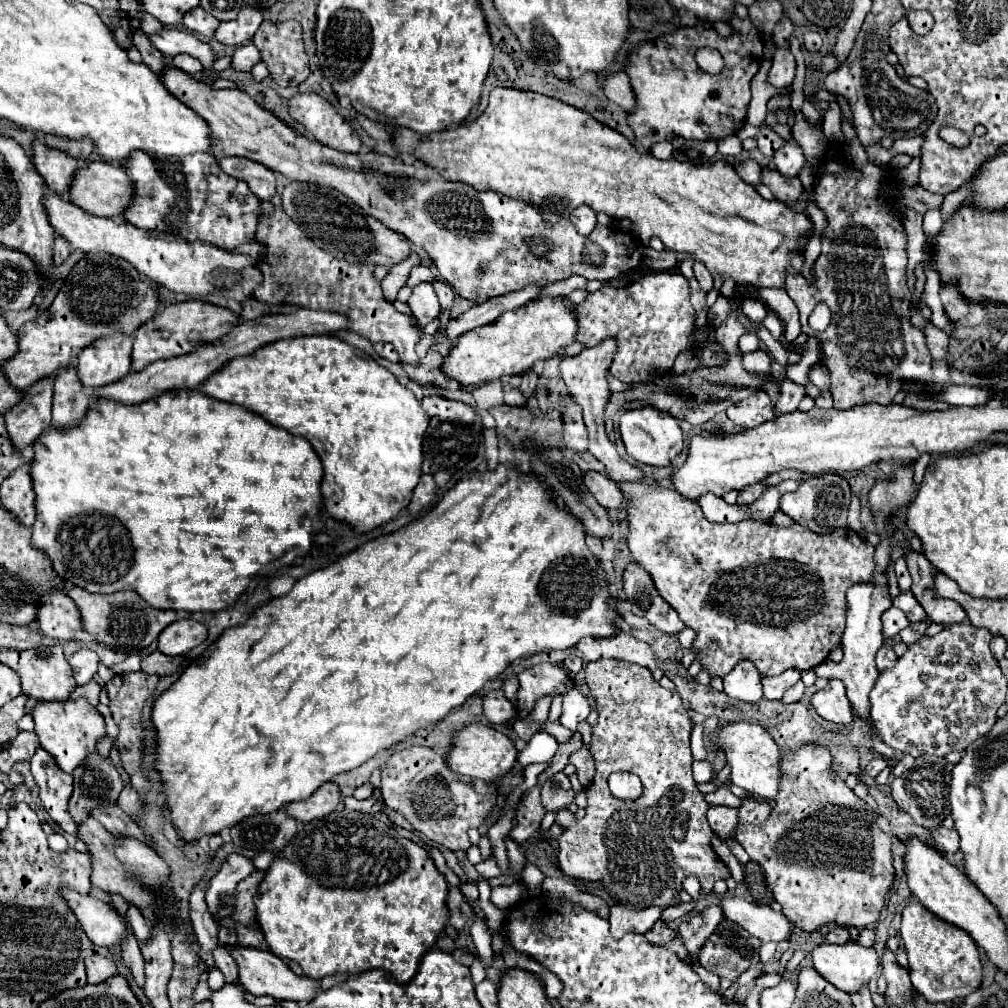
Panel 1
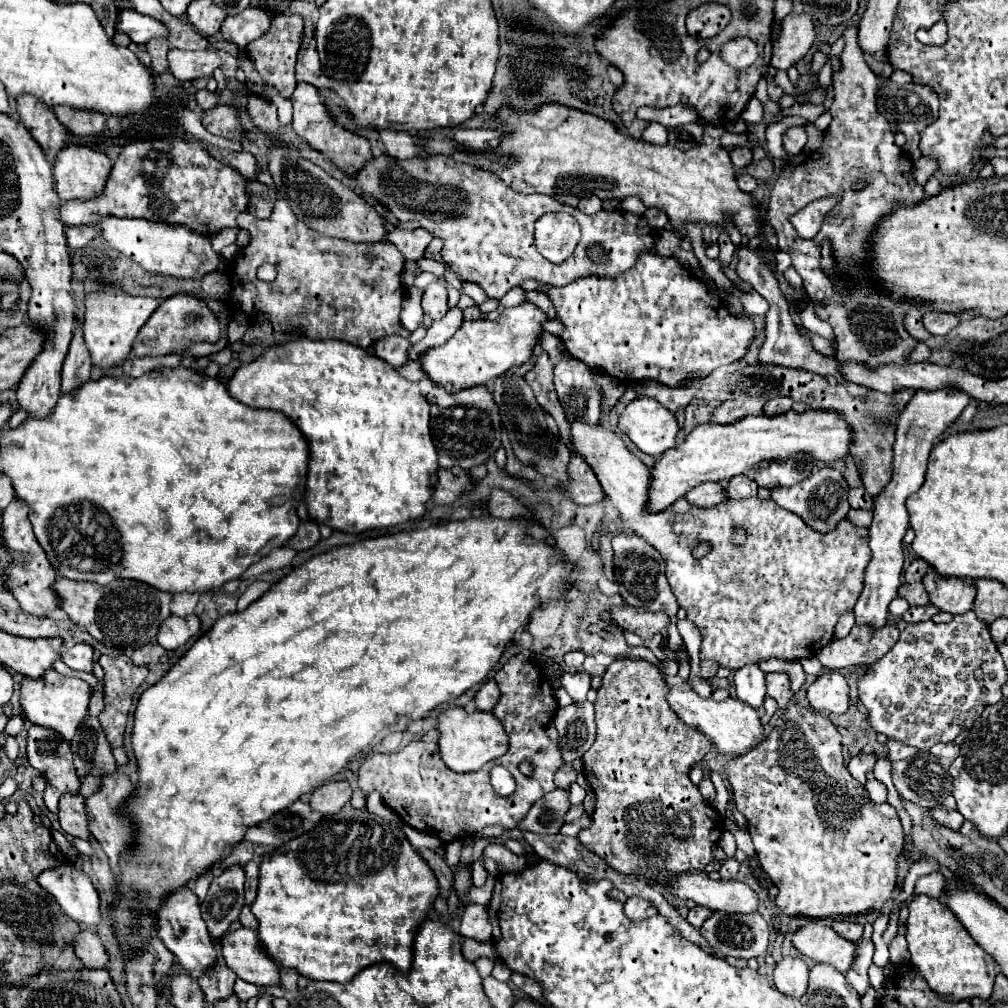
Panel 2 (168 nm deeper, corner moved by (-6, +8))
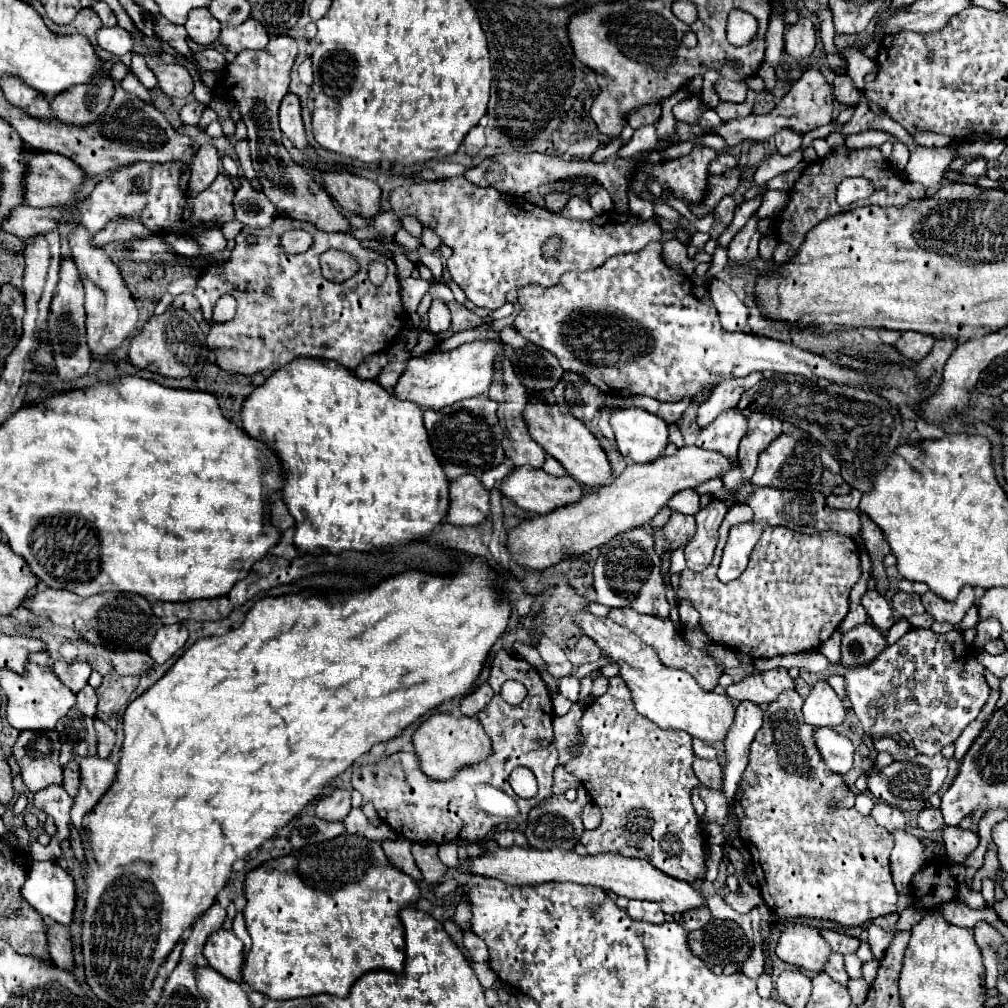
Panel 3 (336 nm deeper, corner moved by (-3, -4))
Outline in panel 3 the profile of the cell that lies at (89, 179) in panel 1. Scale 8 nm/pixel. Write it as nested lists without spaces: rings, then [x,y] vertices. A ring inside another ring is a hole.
[[[38,152],[28,156],[28,172],[24,176],[24,202],[32,208],[64,206],[84,186],[84,172],[66,156],[54,152]]]

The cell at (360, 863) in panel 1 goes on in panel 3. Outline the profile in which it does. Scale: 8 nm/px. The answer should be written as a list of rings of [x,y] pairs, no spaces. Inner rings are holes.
[[[342,834],[334,840],[322,842],[322,844],[308,844],[300,850],[294,850],[288,856],[282,858],[274,858],[264,862],[260,868],[254,868],[248,872],[246,882],[246,906],[244,906],[244,922],[246,922],[246,930],[252,938],[252,950],[244,960],[244,968],[242,968],[242,982],[248,984],[252,990],[264,994],[270,1000],[288,1000],[288,998],[302,998],[302,996],[314,996],[314,994],[334,994],[338,998],[344,998],[350,992],[350,986],[354,984],[354,980],[358,980],[362,974],[372,972],[372,970],[390,970],[400,974],[400,970],[404,968],[404,926],[398,918],[400,908],[404,906],[412,906],[418,902],[420,896],[420,888],[418,884],[404,872],[396,870],[388,858],[384,856],[384,850],[380,846],[380,842],[370,842],[364,836],[358,834]]]

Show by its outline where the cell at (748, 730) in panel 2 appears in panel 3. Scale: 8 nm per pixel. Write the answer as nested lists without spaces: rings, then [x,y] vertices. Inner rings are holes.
[[[582,610],[572,616],[572,620],[582,628],[586,636],[590,636],[600,648],[602,656],[608,656],[612,662],[620,666],[618,676],[622,676],[632,692],[634,708],[658,724],[660,728],[676,728],[684,730],[694,738],[702,738],[708,744],[722,742],[730,724],[734,722],[734,704],[728,696],[702,690],[688,672],[678,668],[668,668],[660,662],[656,652],[644,644],[634,632],[622,628],[610,618],[600,618]]]

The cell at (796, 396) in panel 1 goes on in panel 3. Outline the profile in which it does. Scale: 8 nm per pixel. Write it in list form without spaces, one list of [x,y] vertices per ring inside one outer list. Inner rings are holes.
[[[752,412],[748,416],[748,432],[744,436],[744,440],[740,442],[740,448],[738,448],[738,468],[742,470],[742,480],[732,488],[732,496],[724,498],[724,504],[728,504],[728,508],[732,504],[738,504],[738,496],[736,492],[746,486],[746,484],[752,484],[750,478],[756,470],[756,462],[758,462],[758,454],[772,442],[776,440],[778,436],[782,434],[782,420],[780,418],[774,418],[770,414],[762,414],[762,412]]]

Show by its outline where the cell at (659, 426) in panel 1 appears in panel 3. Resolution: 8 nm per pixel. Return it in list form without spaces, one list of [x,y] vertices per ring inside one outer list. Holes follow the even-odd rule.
[[[622,408],[610,416],[616,448],[628,462],[652,462],[668,444],[666,422],[642,408]]]

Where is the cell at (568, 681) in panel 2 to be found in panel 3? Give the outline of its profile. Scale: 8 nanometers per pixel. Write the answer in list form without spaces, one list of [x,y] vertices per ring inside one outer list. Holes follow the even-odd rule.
[[[564,676],[558,680],[560,686],[560,694],[570,698],[572,702],[578,702],[578,692],[580,692],[580,682],[574,676]]]

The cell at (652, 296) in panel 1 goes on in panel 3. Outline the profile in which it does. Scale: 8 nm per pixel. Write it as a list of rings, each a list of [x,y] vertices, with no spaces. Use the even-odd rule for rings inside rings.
[[[650,242],[644,250],[636,252],[636,254],[620,254],[620,256],[612,256],[612,260],[606,260],[600,268],[596,270],[588,270],[588,272],[566,272],[562,278],[560,278],[560,284],[552,286],[552,288],[542,288],[538,284],[528,284],[524,288],[518,290],[518,304],[520,304],[520,314],[516,316],[514,320],[514,330],[520,332],[526,340],[530,340],[532,344],[538,344],[540,348],[546,348],[548,352],[552,352],[560,366],[568,372],[576,372],[584,378],[588,378],[590,384],[594,384],[600,392],[604,394],[612,394],[612,396],[650,396],[650,398],[656,398],[660,402],[678,402],[682,400],[684,396],[696,396],[696,392],[712,382],[712,384],[718,384],[722,380],[728,380],[728,378],[736,378],[736,376],[746,376],[750,372],[772,372],[772,374],[798,374],[798,376],[806,376],[806,378],[826,378],[826,380],[832,380],[832,382],[838,382],[838,384],[850,384],[850,386],[872,386],[872,382],[866,380],[864,374],[860,372],[854,372],[854,370],[848,370],[848,368],[842,368],[842,366],[836,366],[834,362],[830,362],[828,358],[824,356],[816,356],[816,354],[810,354],[810,352],[804,352],[792,344],[786,344],[786,342],[780,342],[780,340],[772,340],[772,338],[764,338],[764,336],[756,336],[756,334],[746,334],[746,332],[726,332],[722,330],[720,326],[720,320],[718,320],[718,312],[714,306],[708,306],[708,304],[700,304],[694,300],[694,306],[698,308],[684,308],[684,302],[686,298],[690,296],[692,292],[692,284],[690,280],[668,268],[664,262],[662,262],[662,244],[660,242]]]

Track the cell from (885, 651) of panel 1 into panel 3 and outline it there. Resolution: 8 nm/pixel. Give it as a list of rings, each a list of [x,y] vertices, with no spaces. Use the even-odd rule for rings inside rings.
[[[860,624],[842,634],[842,666],[870,664],[886,648],[884,636],[872,624]]]

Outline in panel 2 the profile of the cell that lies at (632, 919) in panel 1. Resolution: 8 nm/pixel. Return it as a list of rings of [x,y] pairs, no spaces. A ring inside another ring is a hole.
[[[627,898],[625,902],[625,916],[629,920],[645,920],[655,914],[657,914],[655,906],[643,898]]]

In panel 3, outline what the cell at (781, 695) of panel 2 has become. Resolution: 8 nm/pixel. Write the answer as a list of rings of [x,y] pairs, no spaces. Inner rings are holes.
[[[774,668],[768,672],[748,674],[738,684],[732,684],[730,688],[726,688],[726,694],[730,694],[730,698],[734,702],[750,700],[754,704],[768,704],[768,702],[776,700],[776,696],[788,688],[794,688],[794,682],[792,682],[788,670]]]

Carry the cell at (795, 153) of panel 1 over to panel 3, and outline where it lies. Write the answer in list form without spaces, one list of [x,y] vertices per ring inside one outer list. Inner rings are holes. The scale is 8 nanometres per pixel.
[[[782,128],[780,132],[776,132],[774,140],[776,140],[778,152],[784,154],[784,156],[800,150],[800,146],[802,146],[802,136],[796,134],[796,132],[792,132],[790,128]]]

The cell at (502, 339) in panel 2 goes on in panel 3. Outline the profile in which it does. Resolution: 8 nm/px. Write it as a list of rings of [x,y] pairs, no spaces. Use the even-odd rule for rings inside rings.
[[[482,340],[464,344],[450,352],[428,352],[424,356],[410,358],[394,386],[394,394],[430,410],[442,410],[444,406],[460,402],[464,398],[488,394],[494,378],[492,362],[502,352],[504,350],[500,340]]]

